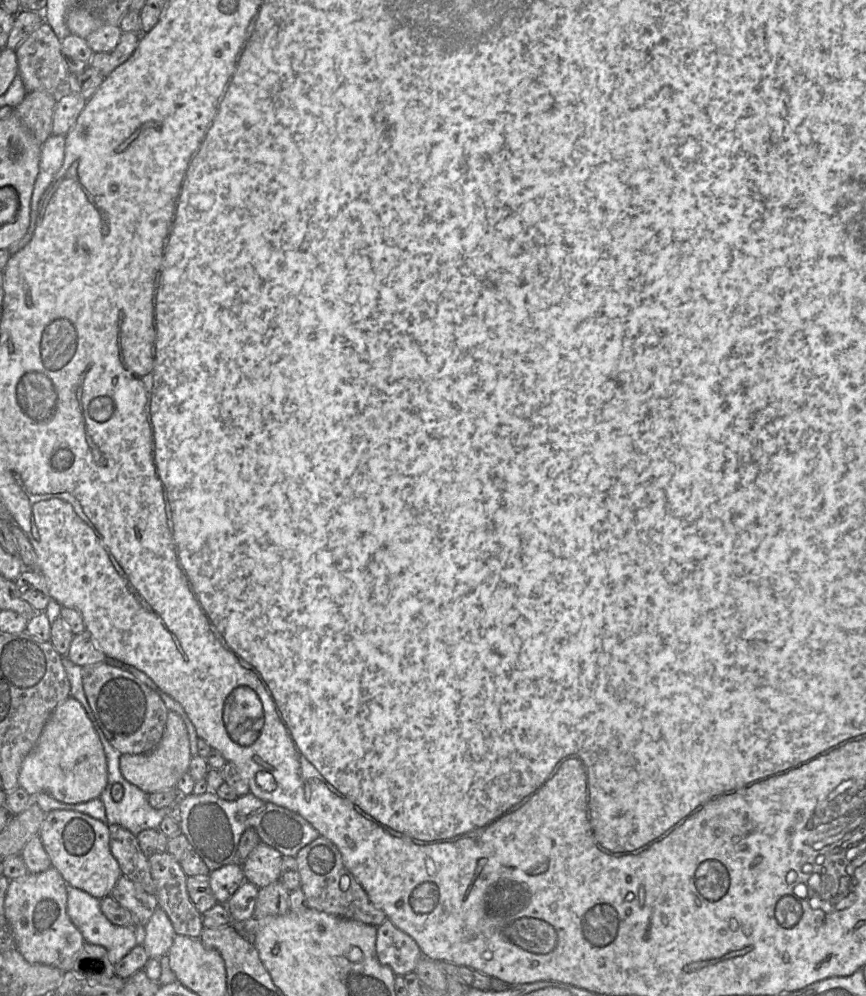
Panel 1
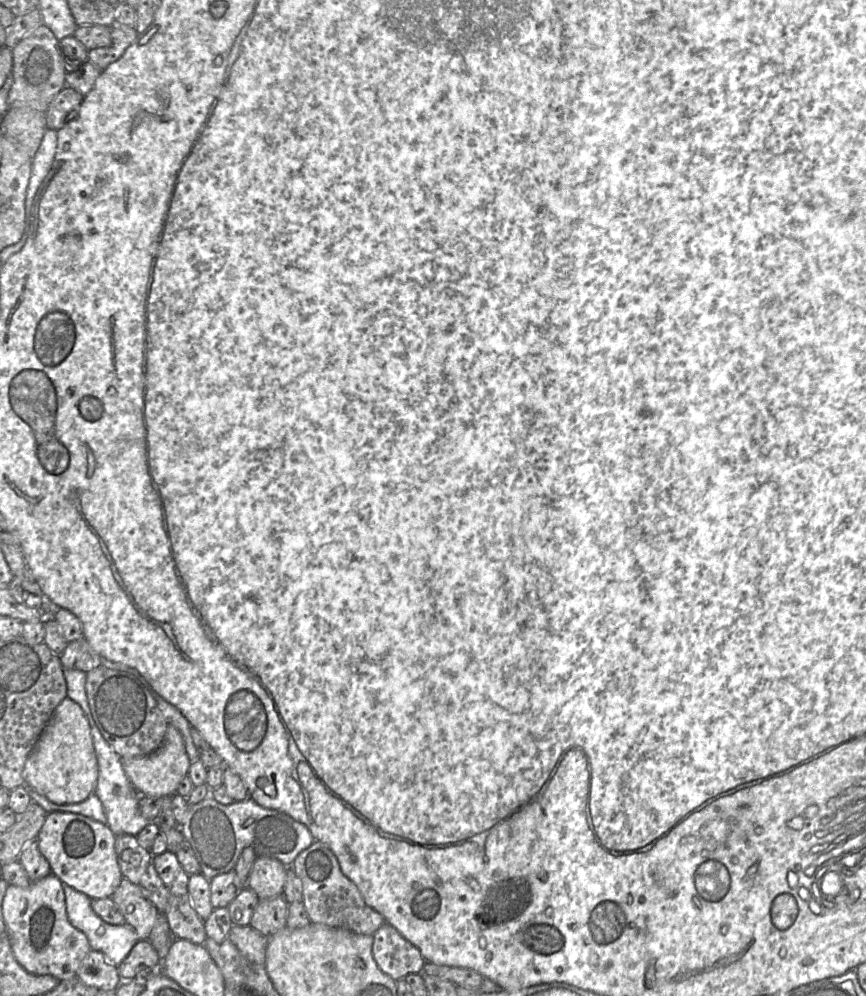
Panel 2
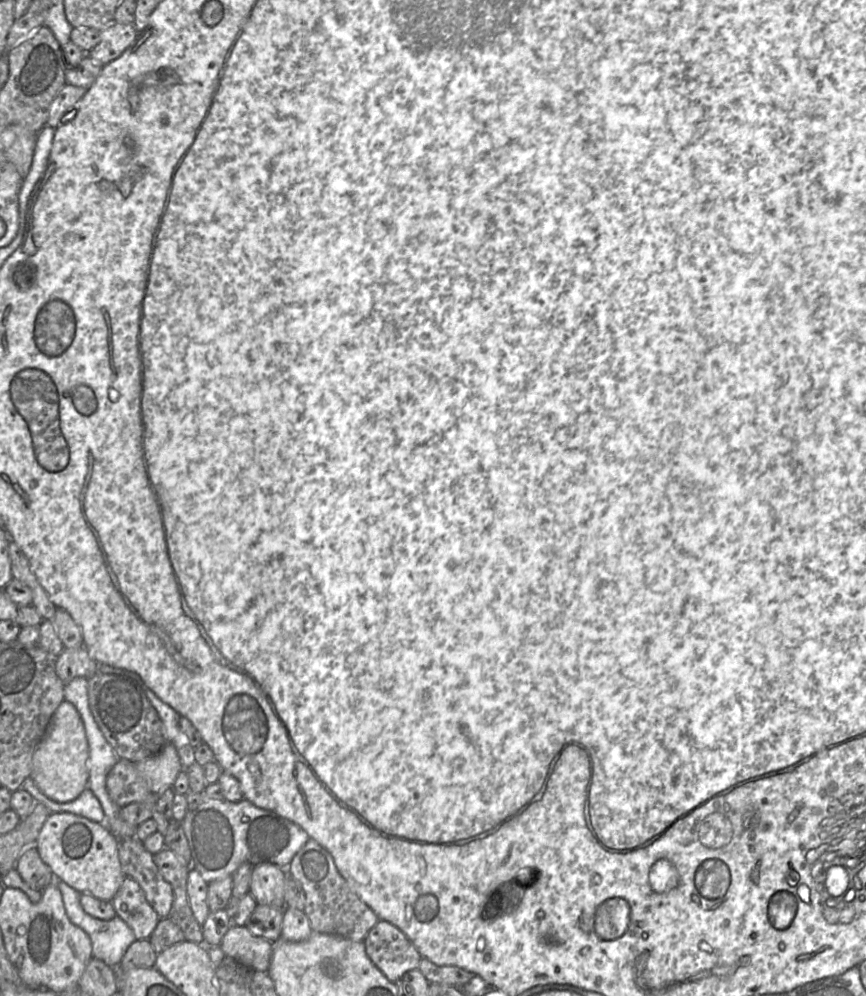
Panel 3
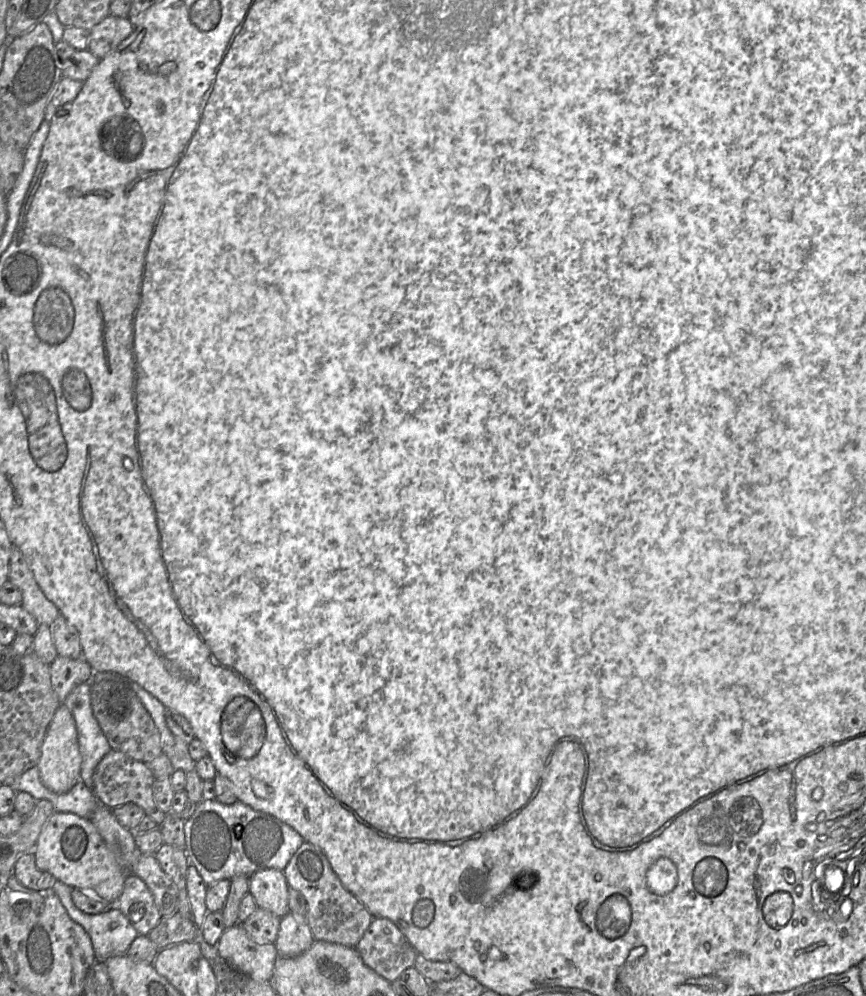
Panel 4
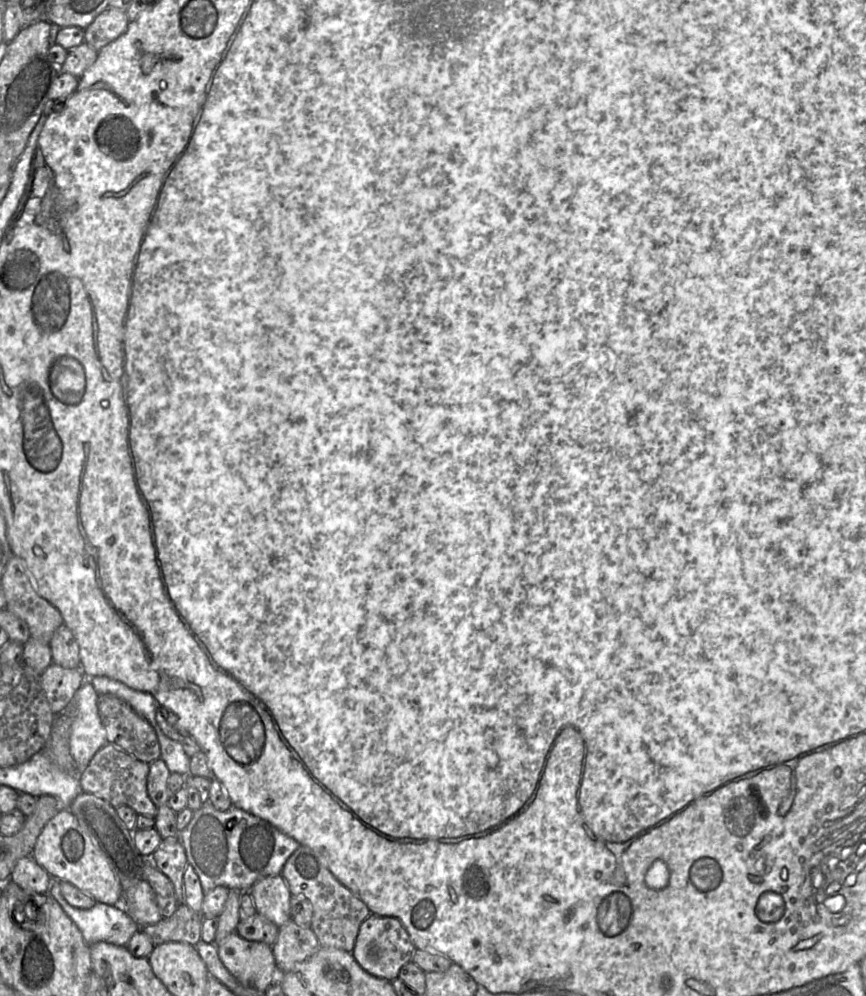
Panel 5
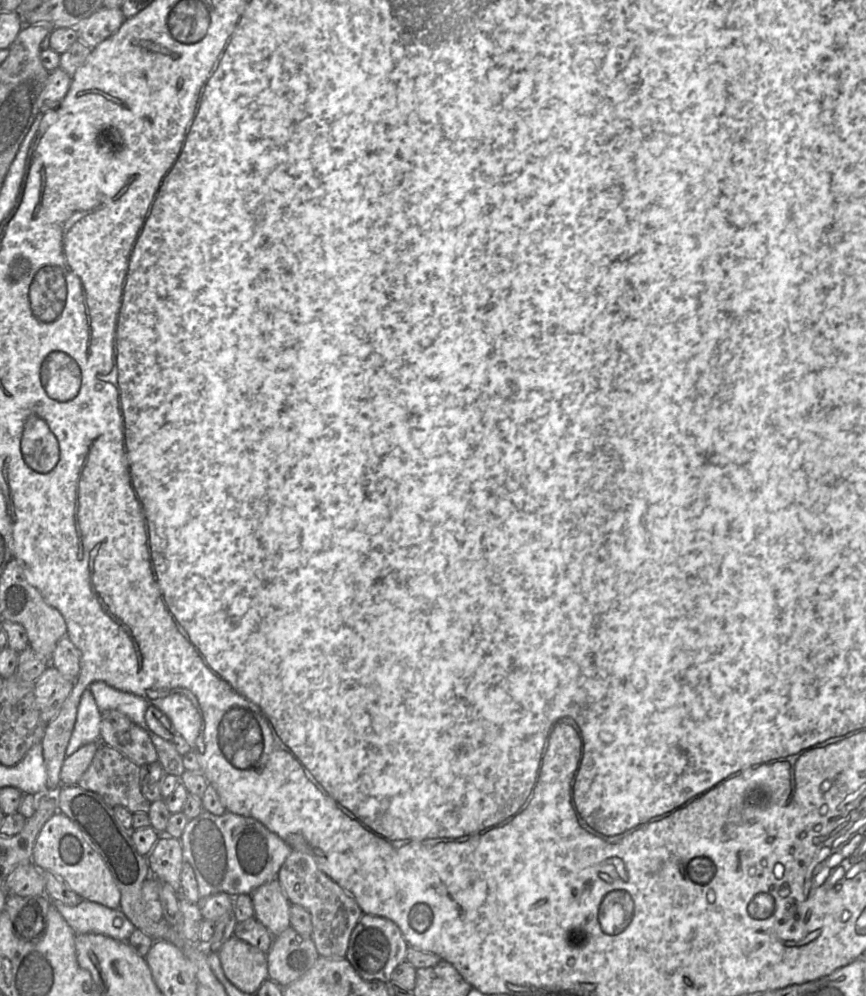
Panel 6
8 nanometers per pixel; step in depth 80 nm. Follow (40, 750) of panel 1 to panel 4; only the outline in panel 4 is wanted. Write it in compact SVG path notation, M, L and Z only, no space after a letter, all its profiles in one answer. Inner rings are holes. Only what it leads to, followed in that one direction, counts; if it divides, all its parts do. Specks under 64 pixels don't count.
M61 703L48 727L37 763L41 782L54 793L66 793L81 780L81 764L75 720L66 705Z

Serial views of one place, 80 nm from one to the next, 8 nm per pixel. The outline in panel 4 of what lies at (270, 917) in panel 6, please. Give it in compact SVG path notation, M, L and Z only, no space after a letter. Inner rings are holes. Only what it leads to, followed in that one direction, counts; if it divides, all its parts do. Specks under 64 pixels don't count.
M263 869L249 877L249 891L258 908L268 910L282 918L289 912L288 883L284 872Z

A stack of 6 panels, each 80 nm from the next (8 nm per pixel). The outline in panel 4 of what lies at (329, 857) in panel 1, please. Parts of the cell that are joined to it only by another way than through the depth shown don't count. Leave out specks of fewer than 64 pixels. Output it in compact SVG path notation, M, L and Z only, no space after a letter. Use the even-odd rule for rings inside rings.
M304 842L283 870L288 886L300 891L308 903L307 923L315 941L356 947L375 918L342 884L319 847Z

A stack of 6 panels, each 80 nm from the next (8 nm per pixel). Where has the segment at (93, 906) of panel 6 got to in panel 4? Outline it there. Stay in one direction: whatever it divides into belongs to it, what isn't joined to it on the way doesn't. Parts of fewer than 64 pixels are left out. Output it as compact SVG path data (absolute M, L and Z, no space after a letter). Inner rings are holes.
M55 880L51 891L59 897L70 918L90 936L96 961L105 962L111 957L125 955L139 935L116 906L110 905L100 914L87 914L73 903L70 886Z

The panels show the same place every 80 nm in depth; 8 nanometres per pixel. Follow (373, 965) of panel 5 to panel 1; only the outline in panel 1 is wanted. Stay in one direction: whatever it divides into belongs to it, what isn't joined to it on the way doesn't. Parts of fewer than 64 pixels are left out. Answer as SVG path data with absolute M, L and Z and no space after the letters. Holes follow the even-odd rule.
M389 919L377 927L376 953L382 965L390 967L396 976L401 977L414 972L417 963L423 957L417 943L409 935L399 930Z

